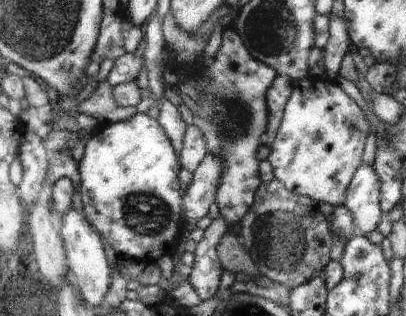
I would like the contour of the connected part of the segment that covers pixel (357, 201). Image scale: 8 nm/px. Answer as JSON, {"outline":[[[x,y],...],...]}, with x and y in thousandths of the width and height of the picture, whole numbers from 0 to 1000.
{"outline":[[[897,516],[877,538],[845,652],[862,668],[877,741],[901,747],[936,706],[943,668],[936,655],[936,566],[919,522]]]}

